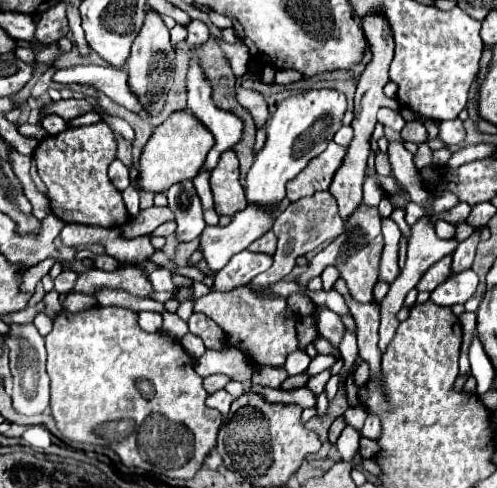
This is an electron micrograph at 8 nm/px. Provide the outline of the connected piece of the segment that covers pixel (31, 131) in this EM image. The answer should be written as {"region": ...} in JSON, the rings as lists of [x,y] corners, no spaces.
{"region":[[[22,123],[18,125],[18,131],[24,135],[24,137],[36,137],[36,139],[44,139],[46,131],[38,125],[30,125],[30,123]]]}

